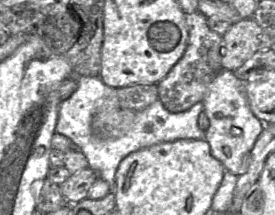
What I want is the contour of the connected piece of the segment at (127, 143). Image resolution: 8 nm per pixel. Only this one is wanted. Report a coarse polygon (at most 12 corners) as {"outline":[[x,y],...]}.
{"outline":[[80,77],[55,132],[114,187],[129,154],[205,139],[202,102],[123,110],[117,88]]}

